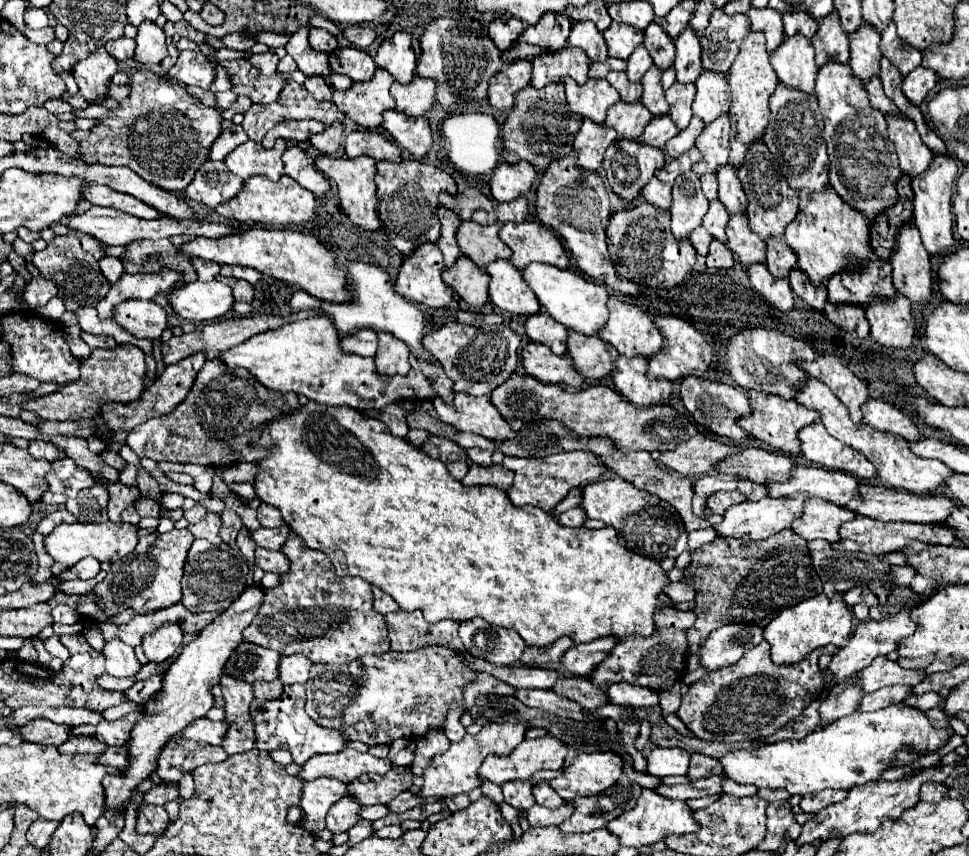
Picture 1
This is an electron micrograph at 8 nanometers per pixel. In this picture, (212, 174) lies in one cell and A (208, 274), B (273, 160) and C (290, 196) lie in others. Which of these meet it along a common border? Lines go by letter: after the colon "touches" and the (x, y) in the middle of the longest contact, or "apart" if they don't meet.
A: apart
B: touches (233, 172)
C: touches (231, 198)

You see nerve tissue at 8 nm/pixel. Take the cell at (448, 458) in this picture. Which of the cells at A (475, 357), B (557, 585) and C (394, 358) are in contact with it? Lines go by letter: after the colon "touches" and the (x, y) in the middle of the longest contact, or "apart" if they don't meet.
A: apart
B: touches (440, 461)
C: apart

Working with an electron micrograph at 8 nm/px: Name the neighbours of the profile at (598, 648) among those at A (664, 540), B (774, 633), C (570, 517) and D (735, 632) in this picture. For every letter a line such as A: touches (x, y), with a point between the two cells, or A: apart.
A: apart
B: apart
C: apart
D: apart

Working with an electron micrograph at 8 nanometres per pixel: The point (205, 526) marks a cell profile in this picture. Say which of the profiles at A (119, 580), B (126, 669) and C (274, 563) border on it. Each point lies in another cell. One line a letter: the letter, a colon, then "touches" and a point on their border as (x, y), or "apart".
A: touches (190, 533)
B: apart
C: apart

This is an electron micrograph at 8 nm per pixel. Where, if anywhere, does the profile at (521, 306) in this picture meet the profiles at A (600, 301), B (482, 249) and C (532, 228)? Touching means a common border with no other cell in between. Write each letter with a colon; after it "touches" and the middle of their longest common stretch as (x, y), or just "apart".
A: touches (532, 291)
B: touches (496, 260)
C: touches (515, 266)

